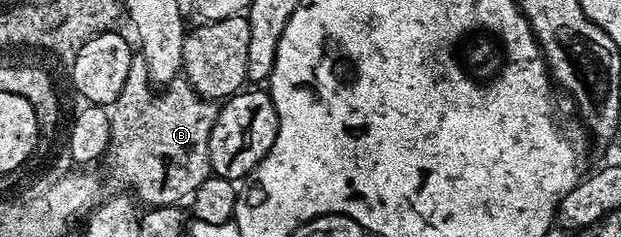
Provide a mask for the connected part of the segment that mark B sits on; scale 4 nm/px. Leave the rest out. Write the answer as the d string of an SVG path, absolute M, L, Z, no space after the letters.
M141 55L132 56L125 87L121 87L121 95L117 95L109 109L111 173L121 184L135 189L134 196L140 202L143 200L144 206L178 206L212 176L209 135L219 105L202 97L182 75L162 86L156 97L154 91L145 59Z

